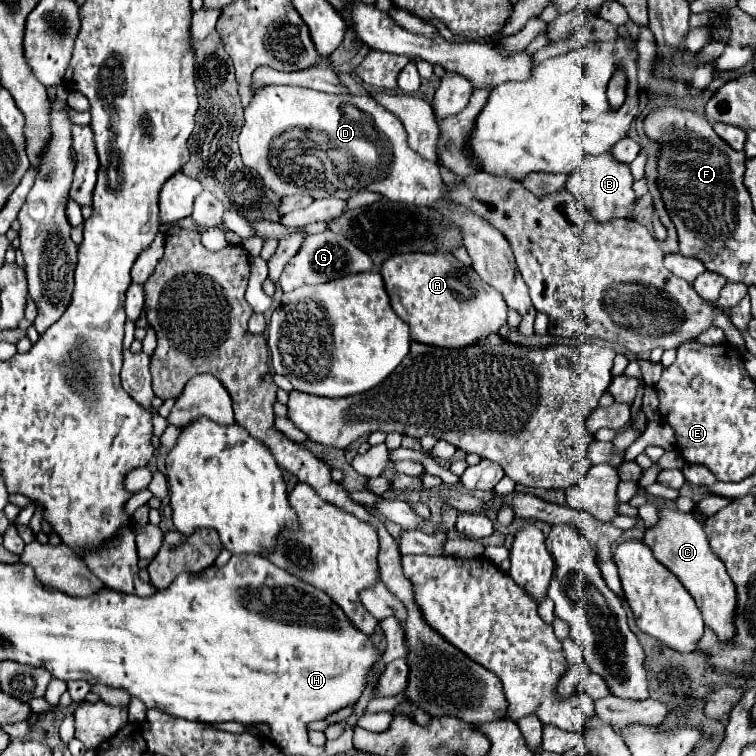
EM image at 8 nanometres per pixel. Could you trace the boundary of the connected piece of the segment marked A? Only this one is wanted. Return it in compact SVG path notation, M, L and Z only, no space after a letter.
M450 252L394 254L384 260L380 274L394 312L410 326L412 340L440 348L464 348L506 324L508 306L500 292L484 284Z

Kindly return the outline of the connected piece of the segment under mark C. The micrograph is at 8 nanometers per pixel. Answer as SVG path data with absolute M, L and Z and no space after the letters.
M660 506L658 514L660 514L660 520L646 530L644 544L650 546L658 562L668 566L668 570L682 580L684 588L694 596L698 608L702 610L704 624L710 626L720 640L732 638L736 588L726 572L724 562L712 552L712 548L708 548L708 538L704 536L702 520L698 520L694 512L678 512L668 506Z

